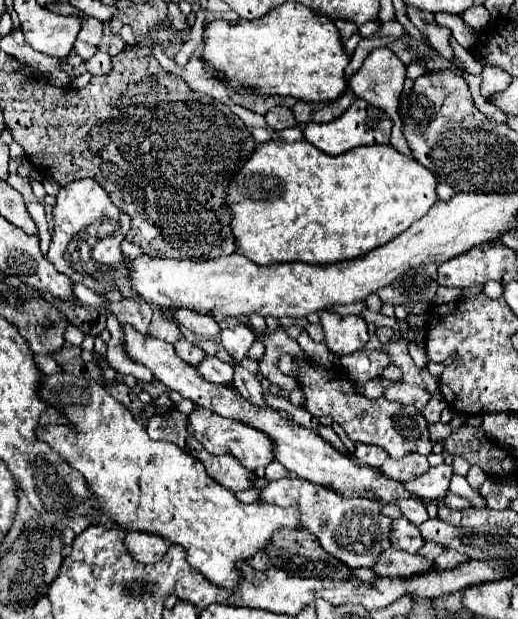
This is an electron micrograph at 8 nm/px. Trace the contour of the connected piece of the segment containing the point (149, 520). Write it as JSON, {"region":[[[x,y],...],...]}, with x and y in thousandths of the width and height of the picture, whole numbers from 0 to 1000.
{"region":[[[120,603],[120,606],[93,606],[93,612],[77,622],[81,645],[93,648],[104,658],[116,658],[127,674],[143,683],[143,690],[127,687],[89,687],[73,696],[73,709],[89,712],[104,729],[131,745],[143,758],[151,758],[162,771],[174,790],[193,806],[193,822],[220,835],[220,842],[247,858],[293,858],[301,864],[313,864],[328,877],[351,880],[359,887],[363,910],[386,922],[405,942],[421,948],[452,948],[459,945],[459,932],[467,932],[459,922],[459,906],[471,906],[486,900],[490,893],[514,887],[517,877],[525,877],[525,864],[537,855],[575,855],[579,845],[579,822],[575,816],[564,819],[537,819],[525,813],[467,813],[456,806],[456,800],[436,790],[432,784],[417,780],[394,758],[394,751],[367,738],[359,729],[344,725],[336,716],[320,712],[290,712],[282,690],[263,683],[255,667],[224,648],[201,622]]]}

